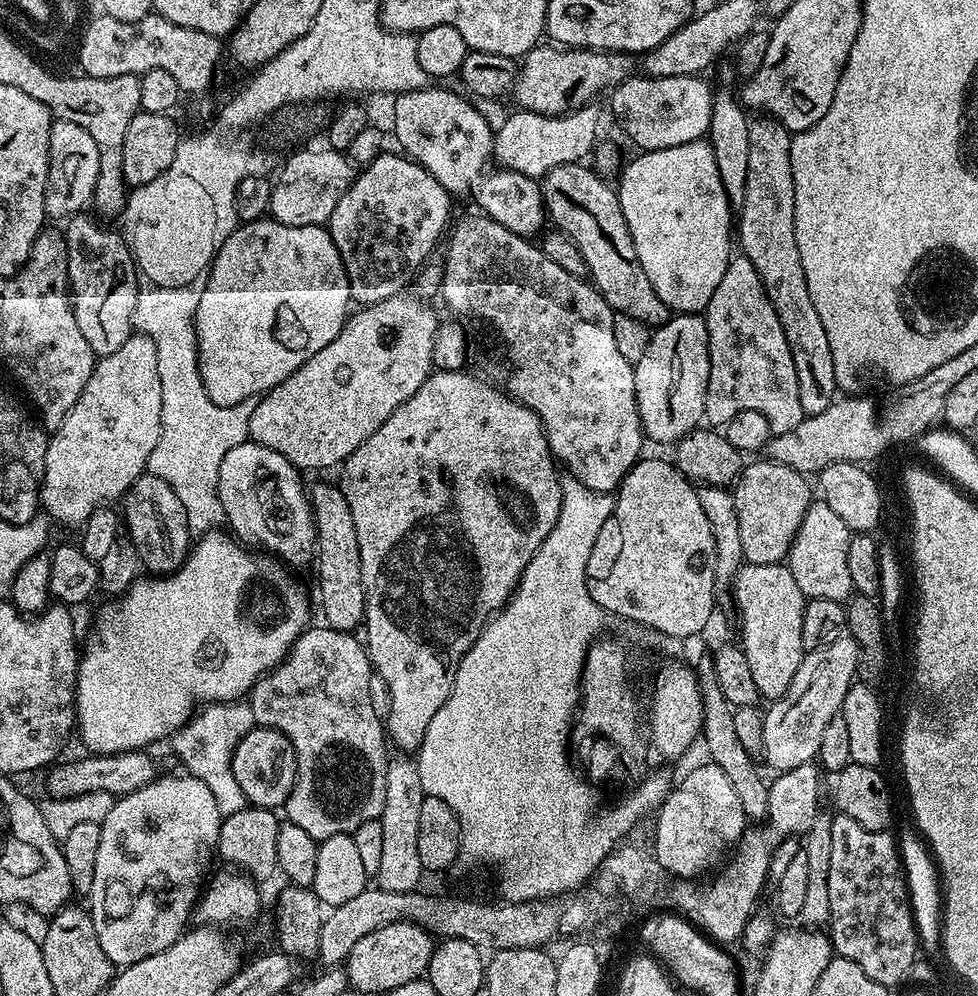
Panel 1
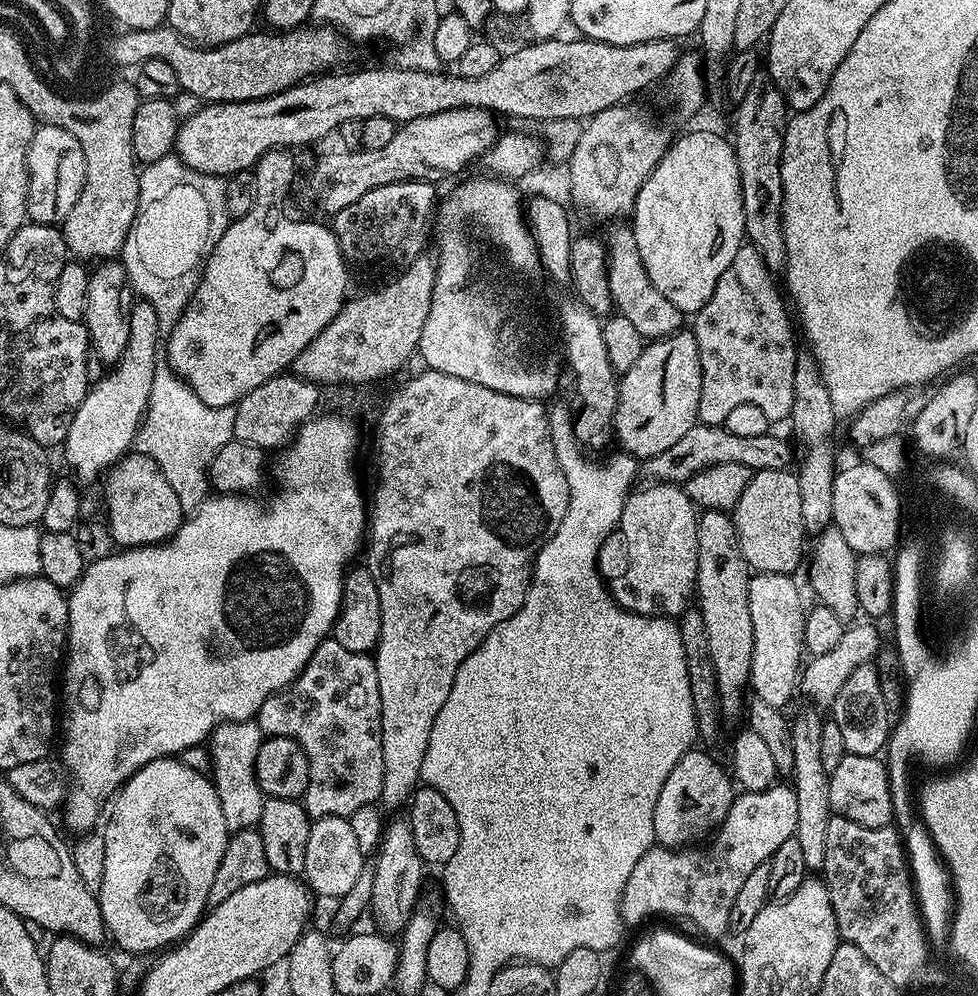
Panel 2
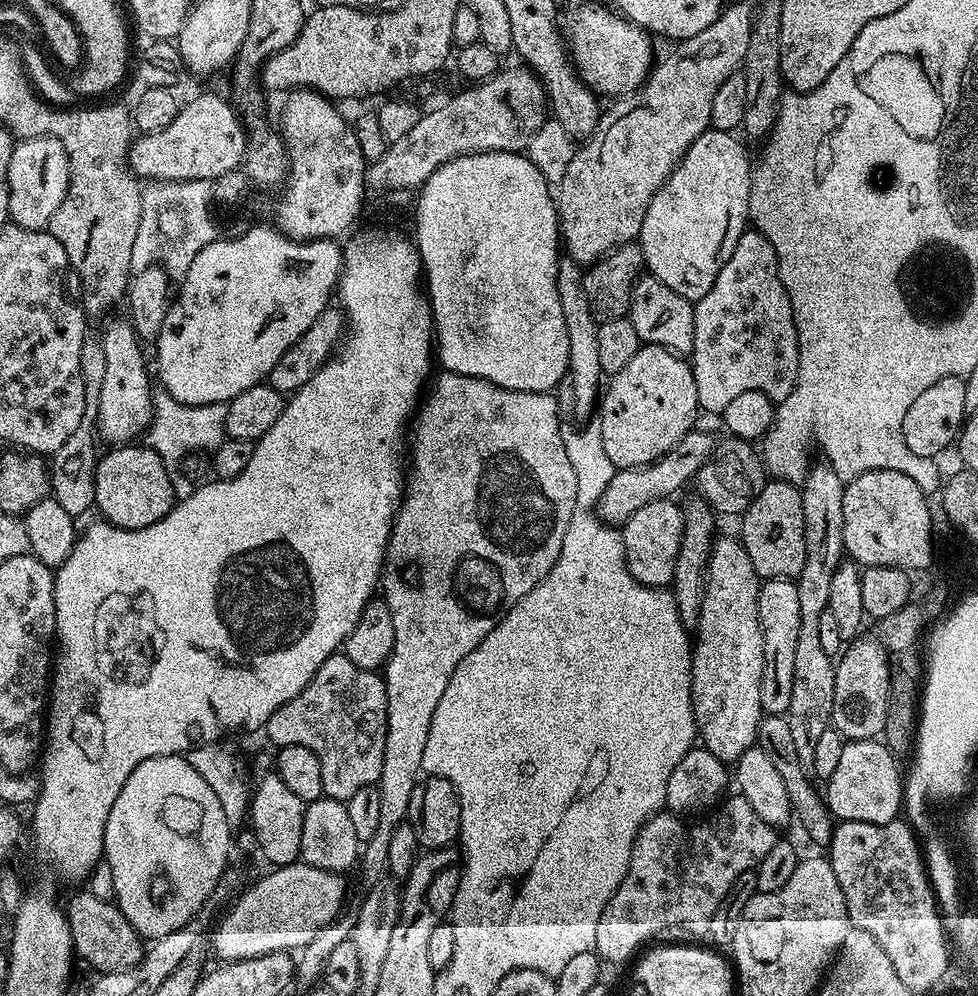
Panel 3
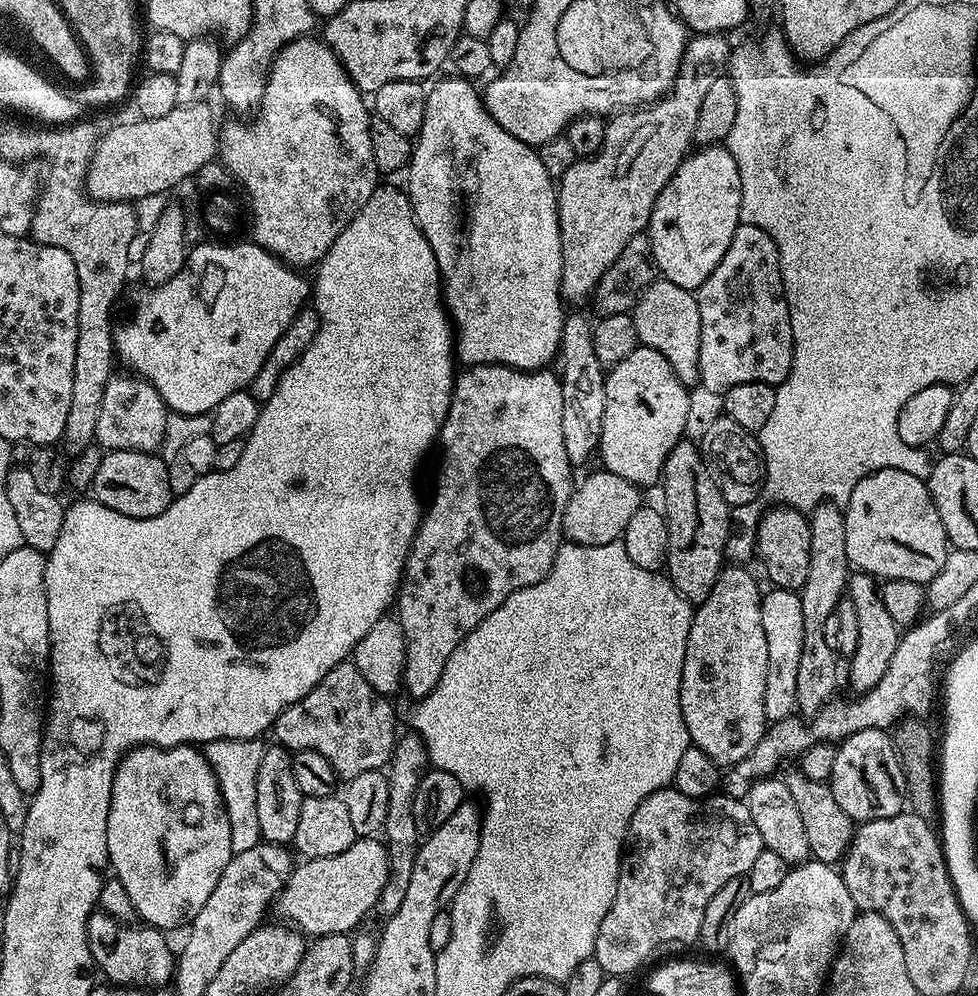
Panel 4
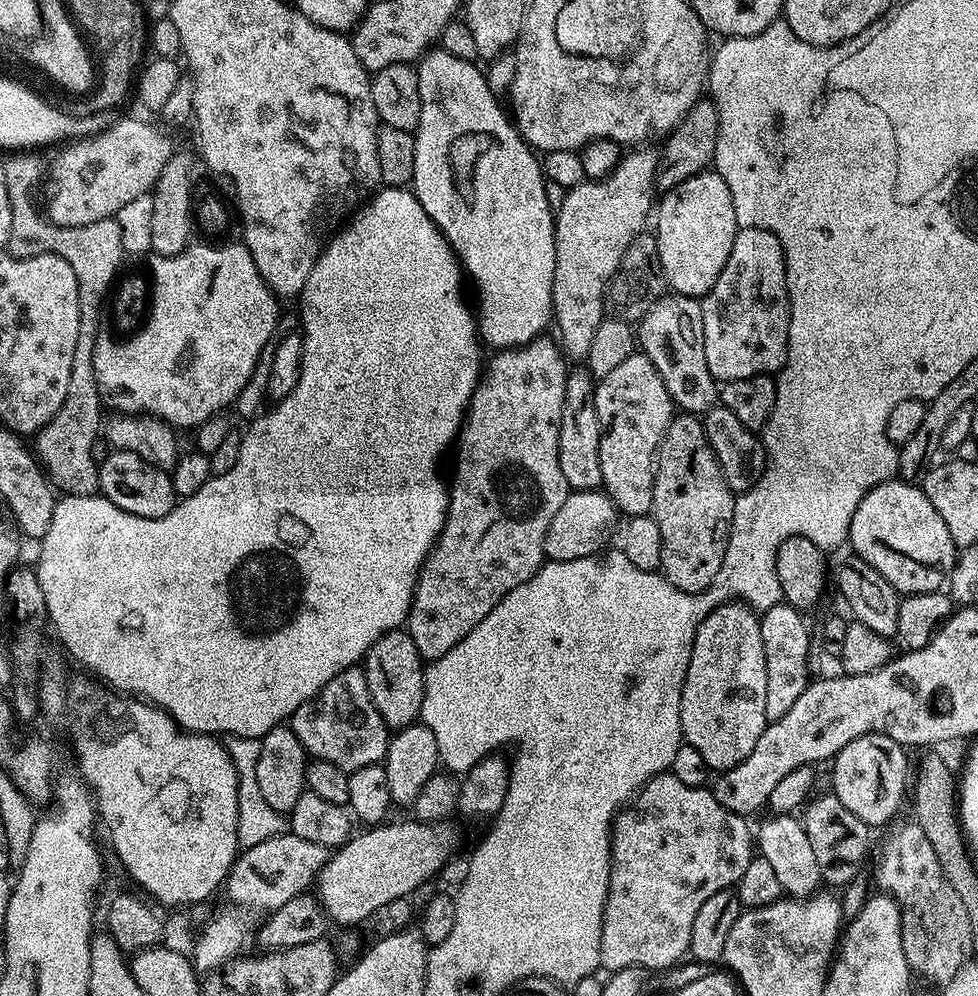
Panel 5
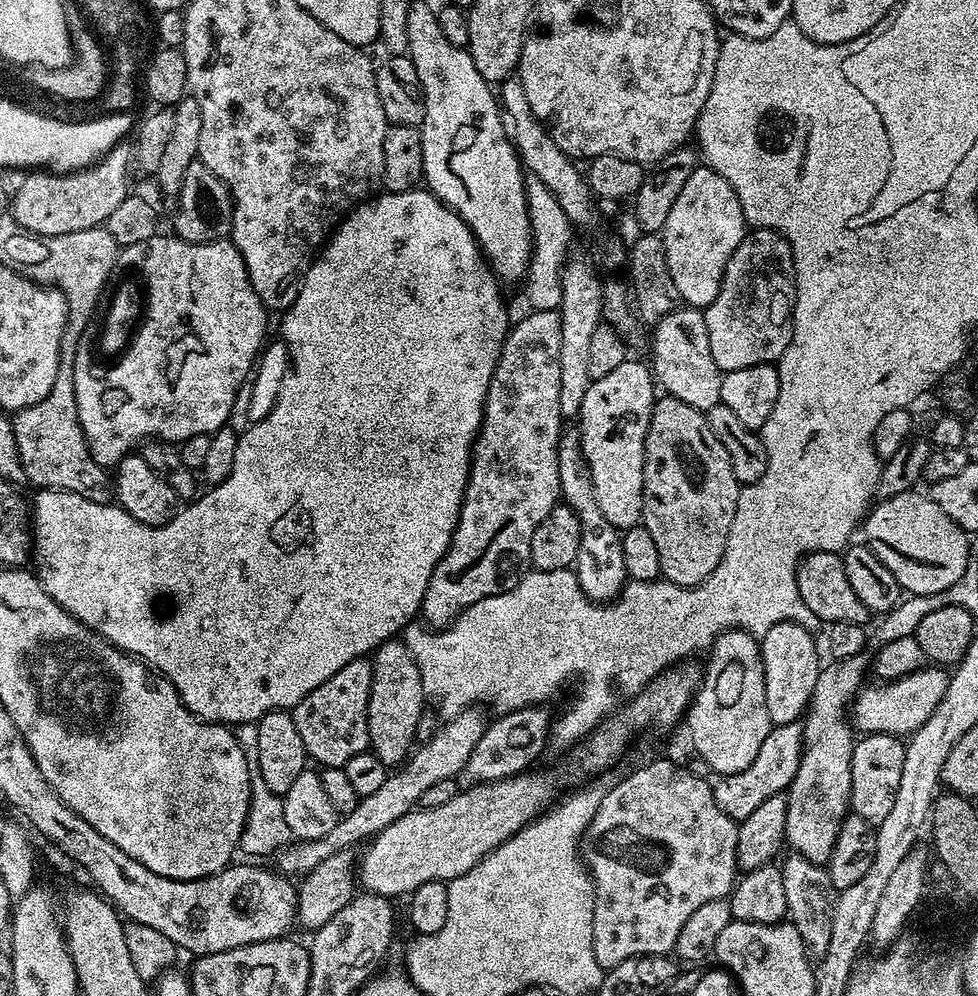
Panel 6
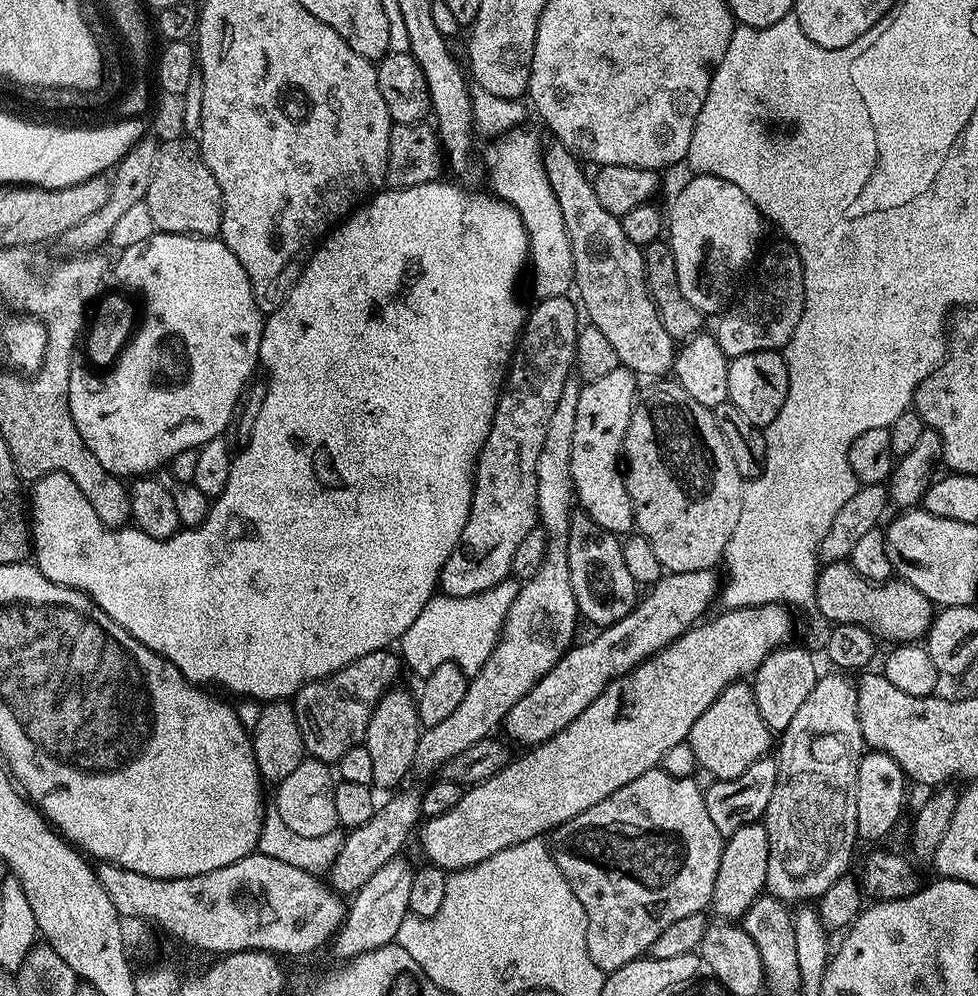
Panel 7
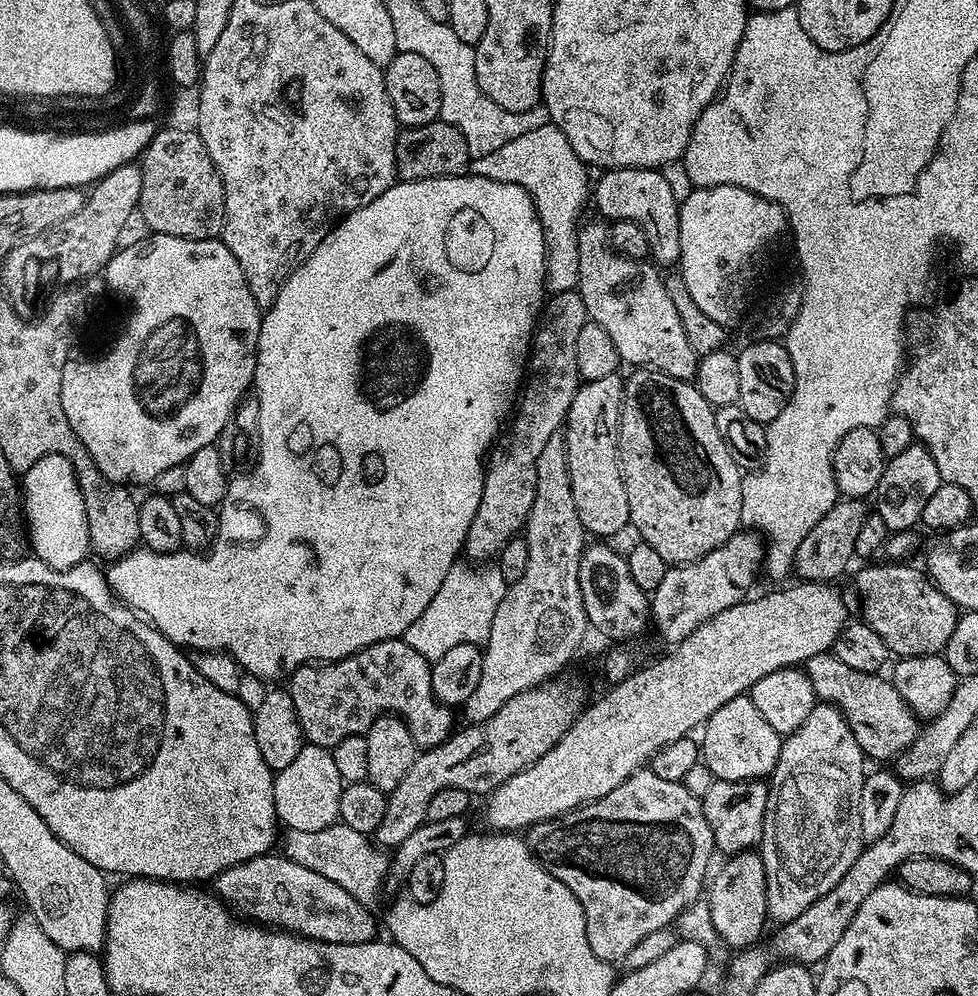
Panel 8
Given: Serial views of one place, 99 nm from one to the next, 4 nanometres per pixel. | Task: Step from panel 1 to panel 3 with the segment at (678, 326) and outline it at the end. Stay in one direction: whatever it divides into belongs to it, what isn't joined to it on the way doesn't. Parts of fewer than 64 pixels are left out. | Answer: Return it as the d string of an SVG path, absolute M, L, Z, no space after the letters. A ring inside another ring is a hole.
M644 344L618 370L616 376L607 381L598 404L598 419L602 430L602 446L606 446L606 454L617 469L640 468L643 464L653 464L675 446L687 432L693 431L696 412L700 408L698 390L694 386L692 365L683 355L662 348L659 344Z

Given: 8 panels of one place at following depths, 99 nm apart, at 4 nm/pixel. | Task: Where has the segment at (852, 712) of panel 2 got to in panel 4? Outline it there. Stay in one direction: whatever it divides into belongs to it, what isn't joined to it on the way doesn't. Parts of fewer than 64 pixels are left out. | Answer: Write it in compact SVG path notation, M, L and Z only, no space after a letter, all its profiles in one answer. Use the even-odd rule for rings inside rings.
M857 571L849 575L846 598L854 606L854 614L858 622L858 642L854 654L846 664L846 684L853 688L853 693L863 694L869 692L878 682L882 682L882 674L890 666L890 658L894 658L894 650L898 650L902 632L890 618L880 597L877 581L866 572Z

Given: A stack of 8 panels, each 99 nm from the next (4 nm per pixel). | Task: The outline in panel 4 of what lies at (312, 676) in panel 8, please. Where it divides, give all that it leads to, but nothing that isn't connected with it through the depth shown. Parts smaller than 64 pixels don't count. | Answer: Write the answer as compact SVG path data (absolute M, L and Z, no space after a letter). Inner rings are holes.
M345 662L334 666L306 698L294 702L272 725L275 743L292 752L314 750L334 766L337 777L346 782L358 774L383 769L392 757L398 739L393 701L380 696L362 678L355 664Z

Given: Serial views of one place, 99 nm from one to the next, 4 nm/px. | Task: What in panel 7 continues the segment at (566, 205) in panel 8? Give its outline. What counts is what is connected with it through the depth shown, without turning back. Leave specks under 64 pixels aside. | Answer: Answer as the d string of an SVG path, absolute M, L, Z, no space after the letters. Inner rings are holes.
M521 126L503 132L489 144L492 145L484 152L484 164L488 167L491 191L518 210L518 218L522 218L522 226L526 226L533 297L545 300L568 296L576 279L574 254L570 234L566 234L566 226L562 222L558 198L554 198L554 190L546 178L544 148L540 144L539 134L531 132L528 126Z

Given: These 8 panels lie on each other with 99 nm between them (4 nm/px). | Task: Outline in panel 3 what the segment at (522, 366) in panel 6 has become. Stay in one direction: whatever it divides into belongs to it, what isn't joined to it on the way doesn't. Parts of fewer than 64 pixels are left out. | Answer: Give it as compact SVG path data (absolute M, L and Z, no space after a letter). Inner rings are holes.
M447 370L441 373L436 380L436 385L432 388L432 393L429 396L427 393L423 397L414 416L416 433L413 436L411 433L410 436L410 444L412 440L410 471L406 476L404 495L400 502L400 509L396 511L396 520L392 523L392 533L384 555L382 599L386 602L386 606L390 606L390 618L394 618L394 650L390 654L388 663L382 669L388 695L388 729L386 730L382 774L378 781L381 797L378 830L374 830L374 838L363 841L362 851L358 856L360 876L368 886L377 884L385 875L391 835L394 834L399 824L407 821L410 794L414 794L416 781L422 776L422 754L426 750L430 722L434 718L434 710L438 707L442 694L446 691L446 686L450 686L450 678L458 662L462 662L462 658L466 658L466 654L470 654L470 650L474 650L474 646L478 646L478 642L482 642L482 638L486 638L486 634L490 634L490 630L498 626L500 619L517 602L526 598L526 594L530 594L530 590L534 590L534 586L538 586L538 582L542 582L546 574L550 574L554 562L558 562L558 554L562 550L562 538L566 538L566 526L570 526L570 518L576 509L578 478L574 478L574 466L570 466L570 454L566 454L562 423L560 424L560 404L555 400L555 395L552 392L506 390L482 378L458 376Z

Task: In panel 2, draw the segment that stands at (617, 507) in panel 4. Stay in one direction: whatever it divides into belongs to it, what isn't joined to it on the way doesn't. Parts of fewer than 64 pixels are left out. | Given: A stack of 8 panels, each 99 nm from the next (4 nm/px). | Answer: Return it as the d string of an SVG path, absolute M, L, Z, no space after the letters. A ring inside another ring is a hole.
M696 423L670 450L662 450L662 454L649 456L643 461L642 472L652 482L683 485L690 477L703 468L718 466L726 462L738 462L742 466L752 469L753 472L770 470L771 468L788 468L791 465L792 448L780 436L769 434L758 438L742 438L738 434L730 434L719 424Z

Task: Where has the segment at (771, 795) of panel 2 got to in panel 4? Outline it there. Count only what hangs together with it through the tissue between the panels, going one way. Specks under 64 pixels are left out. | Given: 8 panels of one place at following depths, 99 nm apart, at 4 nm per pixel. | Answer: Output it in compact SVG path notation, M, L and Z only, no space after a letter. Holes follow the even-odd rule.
M669 786L650 794L641 802L638 810L634 810L634 818L630 825L630 847L620 861L618 890L614 894L614 902L606 914L606 918L602 918L602 926L598 926L598 938L596 939L596 951L594 953L598 966L602 966L602 970L609 977L625 978L624 976L630 975L631 972L638 971L643 964L649 963L648 965L651 965L653 963L651 960L663 948L668 948L671 944L676 948L684 948L687 944L695 945L700 939L702 914L706 914L706 905L710 902L710 898L714 898L714 894L718 894L719 888L726 886L726 882L730 882L730 878L747 877L750 866L754 866L758 854L763 852L764 849L762 834L758 834L758 826L754 826L754 818L750 818L750 810L743 799L727 794L716 794L711 798L691 800L689 796L682 794L675 786Z

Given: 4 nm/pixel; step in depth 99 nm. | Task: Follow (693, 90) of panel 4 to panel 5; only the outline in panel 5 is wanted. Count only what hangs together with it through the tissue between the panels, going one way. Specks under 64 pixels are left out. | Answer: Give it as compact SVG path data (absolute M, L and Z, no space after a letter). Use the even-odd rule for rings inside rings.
M636 146L625 151L616 169L601 180L585 179L583 183L567 189L564 201L555 209L556 233L554 234L554 282L552 283L552 315L554 328L560 331L558 343L566 353L567 359L580 362L587 357L590 342L597 332L598 326L606 318L604 296L608 293L608 283L618 270L618 262L622 262L622 254L626 254L626 246L634 242L634 238L645 231L650 213L654 208L652 192L656 188L656 169L660 167L660 156L652 146Z

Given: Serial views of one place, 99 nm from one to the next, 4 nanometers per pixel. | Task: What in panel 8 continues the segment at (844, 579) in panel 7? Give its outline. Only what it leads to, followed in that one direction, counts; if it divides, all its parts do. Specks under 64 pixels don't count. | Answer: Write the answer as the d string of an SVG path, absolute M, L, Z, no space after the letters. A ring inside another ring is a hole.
M908 562L883 563L872 564L856 576L856 592L860 595L860 608L864 611L863 623L870 625L874 634L886 642L893 657L943 653L960 617L956 604L938 590L927 571L911 568Z

